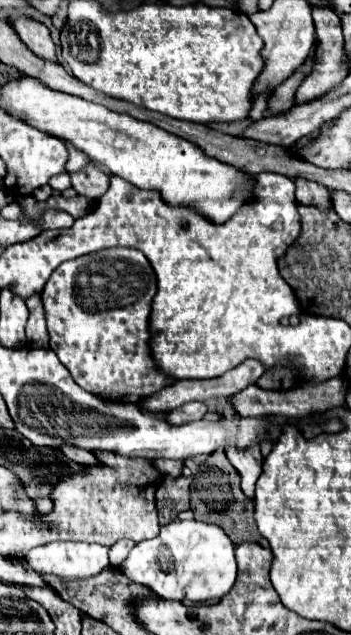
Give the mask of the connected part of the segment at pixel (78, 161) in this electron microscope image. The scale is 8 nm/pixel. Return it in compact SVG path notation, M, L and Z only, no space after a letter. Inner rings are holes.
M68 145L68 149L70 149L70 161L66 163L66 173L74 173L78 169L84 169L88 163L92 163L90 157L86 157L84 153L78 153L78 149L74 149L72 145Z

